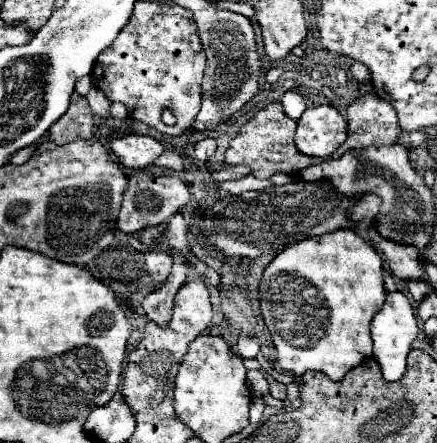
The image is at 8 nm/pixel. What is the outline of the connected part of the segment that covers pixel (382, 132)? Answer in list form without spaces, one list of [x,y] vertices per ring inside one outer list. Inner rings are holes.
[[[362,95],[348,107],[348,137],[344,145],[332,153],[332,159],[368,145],[392,145],[400,133],[402,129],[392,105],[376,95]]]

